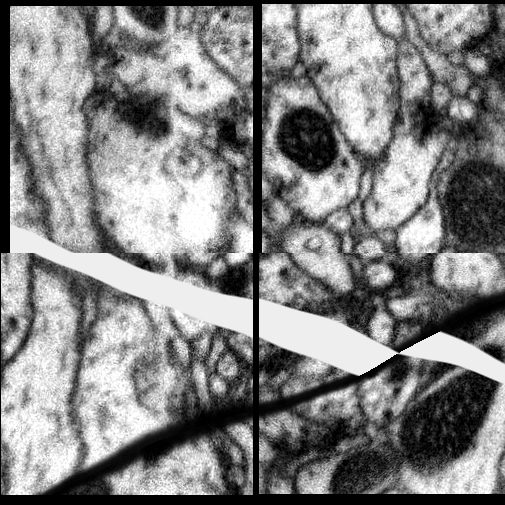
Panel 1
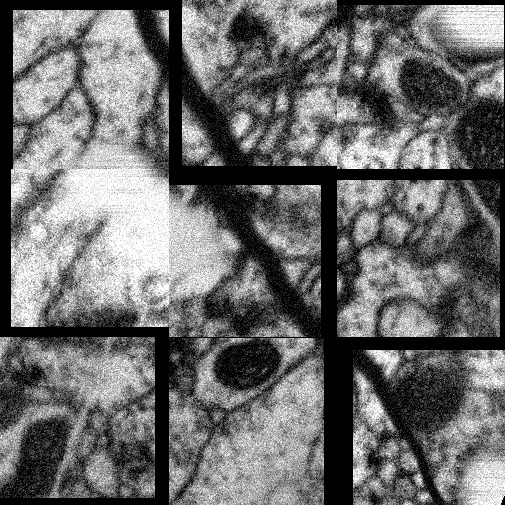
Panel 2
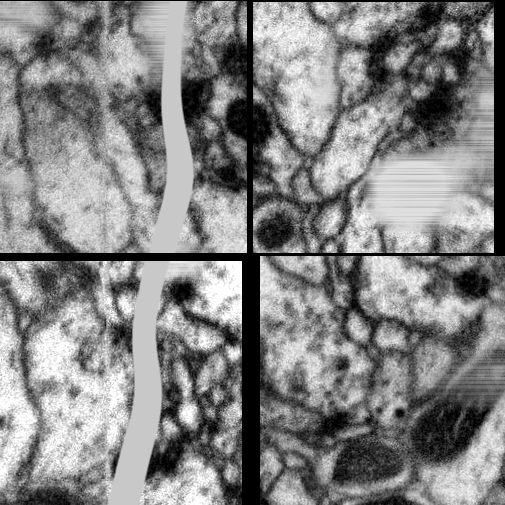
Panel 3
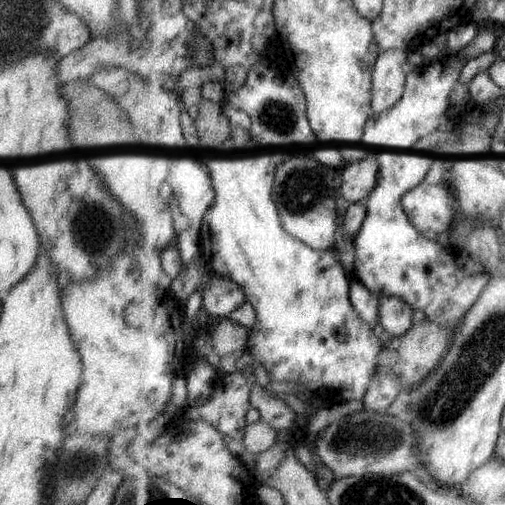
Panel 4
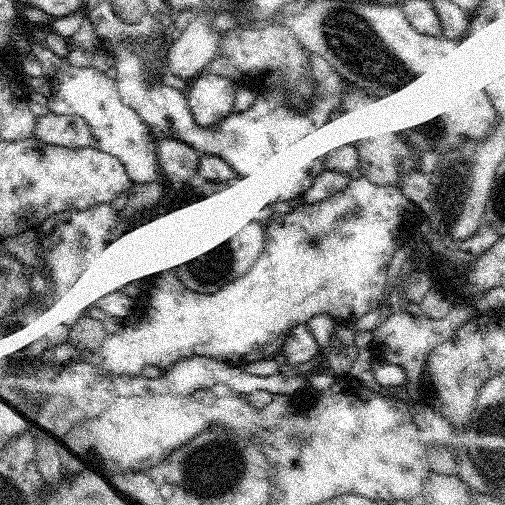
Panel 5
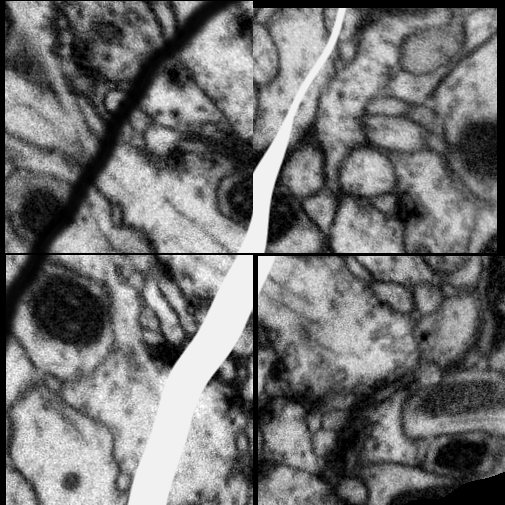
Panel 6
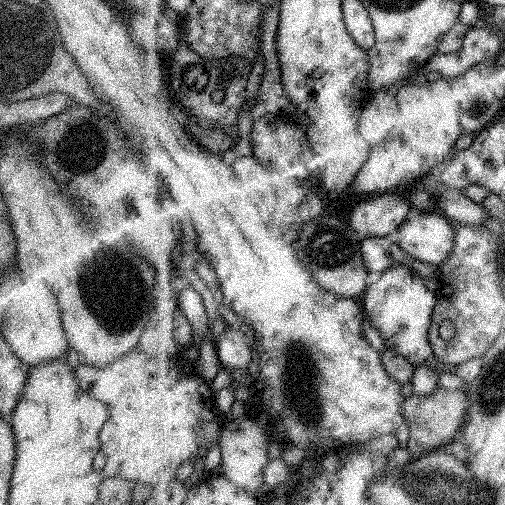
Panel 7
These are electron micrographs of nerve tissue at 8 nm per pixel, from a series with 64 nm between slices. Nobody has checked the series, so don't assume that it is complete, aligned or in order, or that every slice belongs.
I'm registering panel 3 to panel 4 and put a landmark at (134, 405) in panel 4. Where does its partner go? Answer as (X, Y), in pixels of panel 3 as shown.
(98, 448)

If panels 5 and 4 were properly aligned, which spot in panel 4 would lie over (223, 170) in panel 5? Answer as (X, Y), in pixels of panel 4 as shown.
(357, 220)

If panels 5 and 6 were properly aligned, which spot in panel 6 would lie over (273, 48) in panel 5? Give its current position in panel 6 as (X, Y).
(450, 206)

